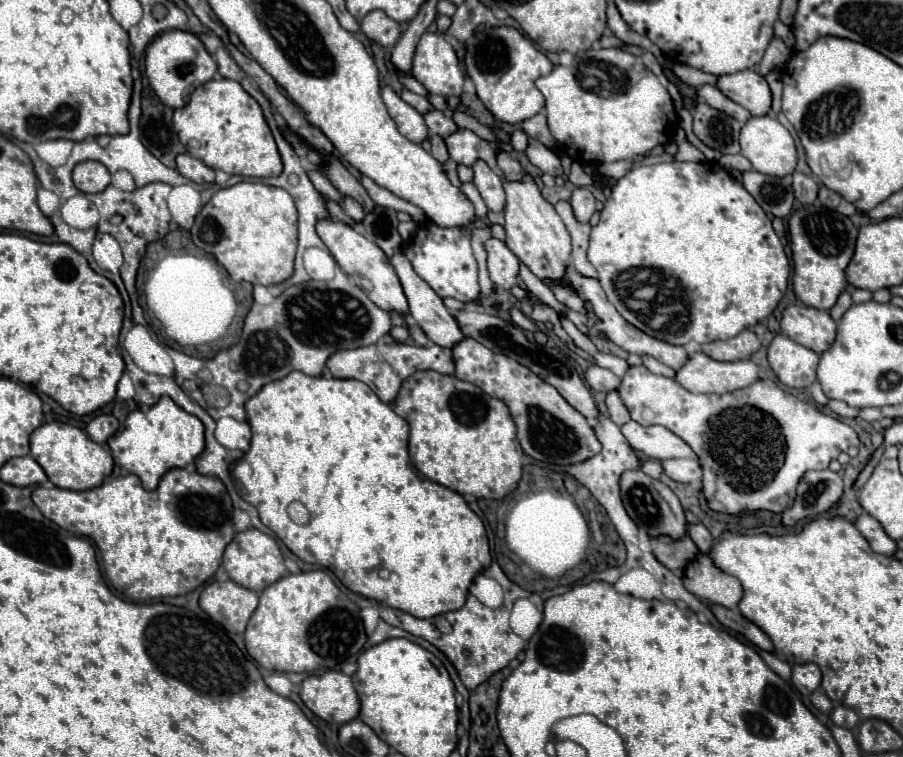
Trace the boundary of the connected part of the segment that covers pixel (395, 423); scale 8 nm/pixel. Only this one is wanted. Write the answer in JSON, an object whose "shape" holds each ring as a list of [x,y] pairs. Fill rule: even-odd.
{"shape":[[[298,370],[290,372],[288,376],[284,376],[280,380],[274,380],[274,382],[268,382],[266,386],[262,386],[256,396],[246,400],[244,408],[248,414],[246,422],[252,428],[252,442],[250,442],[250,450],[236,462],[236,468],[232,470],[234,486],[236,486],[236,492],[248,504],[256,506],[262,524],[268,526],[290,548],[292,554],[296,554],[300,560],[304,560],[308,564],[320,564],[320,566],[332,570],[338,576],[338,580],[352,592],[368,596],[378,602],[384,602],[390,608],[404,610],[416,618],[432,618],[432,616],[438,616],[438,614],[444,614],[450,610],[460,610],[464,606],[466,594],[468,594],[468,588],[470,588],[474,576],[480,572],[480,568],[488,566],[492,560],[488,540],[486,540],[486,530],[484,530],[482,520],[470,510],[470,506],[458,492],[452,492],[450,488],[444,488],[442,484],[422,478],[412,468],[410,458],[408,458],[408,422],[404,418],[400,418],[388,404],[384,404],[360,380],[352,380],[352,378],[340,380],[340,378],[324,378],[324,376],[314,378],[314,376],[308,376]],[[294,500],[300,500],[310,512],[310,522],[304,526],[292,522],[290,516],[286,514],[286,506]]]}

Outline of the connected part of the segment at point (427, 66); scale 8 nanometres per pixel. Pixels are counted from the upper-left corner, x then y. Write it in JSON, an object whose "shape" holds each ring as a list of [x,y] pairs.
{"shape":[[[426,32],[420,38],[414,54],[412,76],[430,94],[440,96],[460,96],[466,80],[454,48],[440,32]]]}

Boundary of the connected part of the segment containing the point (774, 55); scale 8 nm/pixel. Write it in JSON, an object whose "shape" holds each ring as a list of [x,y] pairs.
{"shape":[[[774,36],[770,46],[764,52],[762,62],[760,62],[760,74],[766,76],[770,70],[784,66],[790,60],[790,56],[792,56],[792,50],[778,36]]]}

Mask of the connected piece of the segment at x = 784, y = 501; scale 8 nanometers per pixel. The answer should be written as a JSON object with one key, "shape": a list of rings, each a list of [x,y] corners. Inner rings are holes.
{"shape":[[[632,366],[622,378],[618,394],[630,410],[634,422],[642,426],[666,426],[698,454],[704,468],[702,492],[708,506],[716,512],[738,514],[742,510],[758,508],[784,512],[792,506],[798,480],[806,470],[824,470],[830,460],[838,458],[840,452],[846,452],[850,444],[858,446],[858,436],[848,424],[822,414],[814,406],[776,386],[772,380],[758,380],[748,388],[728,394],[692,394],[676,380],[652,374],[646,366]]]}

